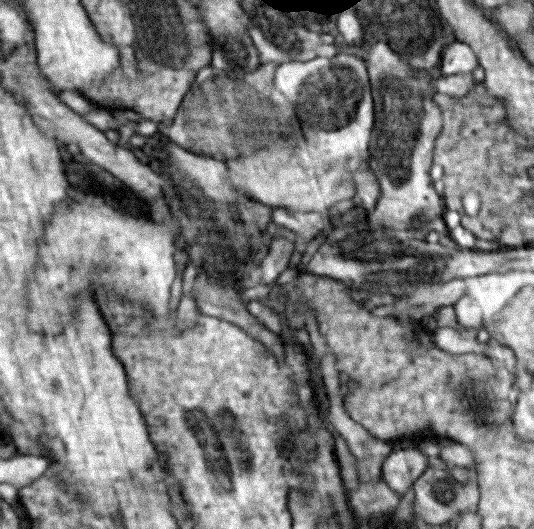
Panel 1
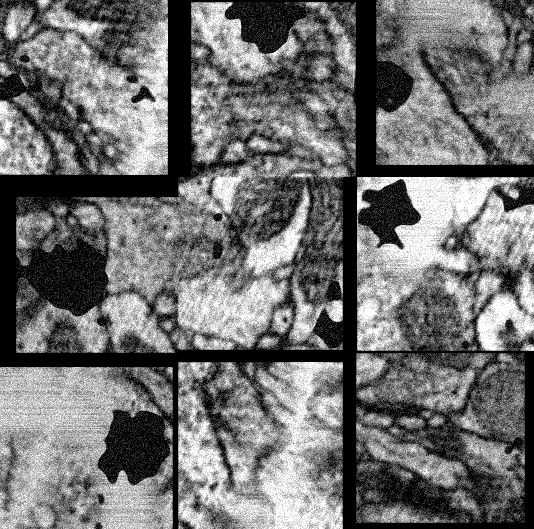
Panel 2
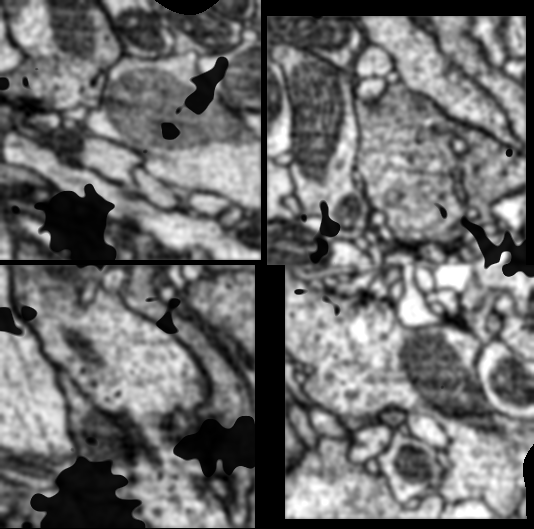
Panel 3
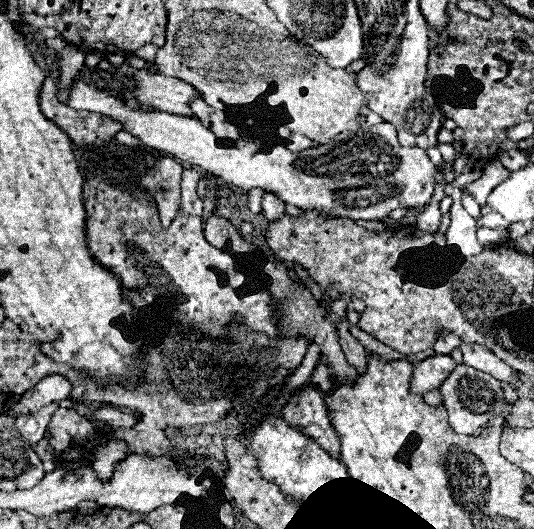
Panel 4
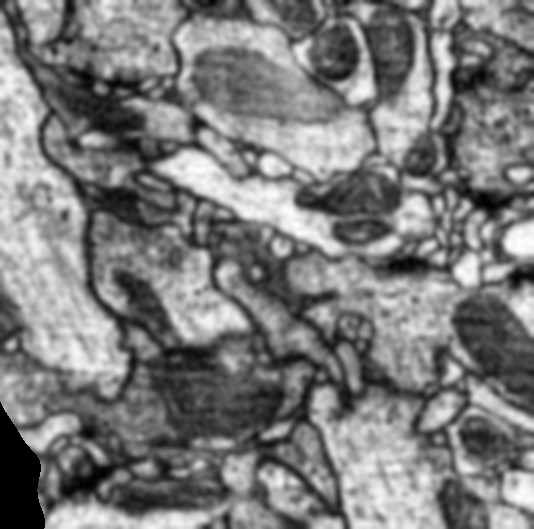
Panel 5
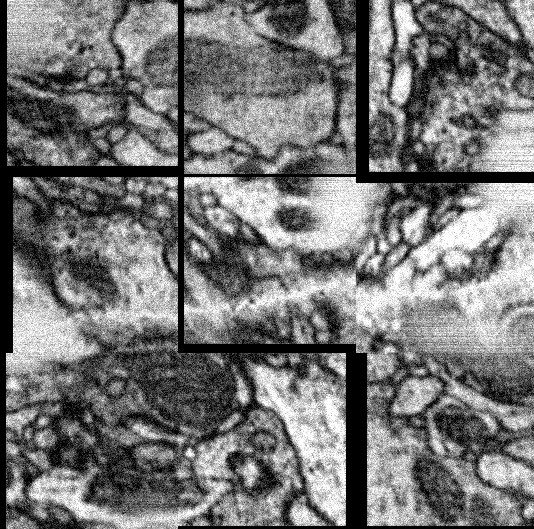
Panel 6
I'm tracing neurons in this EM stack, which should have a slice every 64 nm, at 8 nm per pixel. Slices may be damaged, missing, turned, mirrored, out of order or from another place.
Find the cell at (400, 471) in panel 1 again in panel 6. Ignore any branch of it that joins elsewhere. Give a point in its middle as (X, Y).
(415, 394)

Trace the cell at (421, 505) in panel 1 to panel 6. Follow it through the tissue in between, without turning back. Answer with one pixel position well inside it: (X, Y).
(454, 429)

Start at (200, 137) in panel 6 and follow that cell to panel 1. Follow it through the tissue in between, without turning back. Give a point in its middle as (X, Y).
(308, 225)

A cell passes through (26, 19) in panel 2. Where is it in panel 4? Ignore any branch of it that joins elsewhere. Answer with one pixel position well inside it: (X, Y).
(274, 209)

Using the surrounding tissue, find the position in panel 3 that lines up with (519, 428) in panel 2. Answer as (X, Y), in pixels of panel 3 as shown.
(147, 134)

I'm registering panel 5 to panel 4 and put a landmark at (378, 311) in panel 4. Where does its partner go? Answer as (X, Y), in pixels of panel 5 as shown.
(384, 342)

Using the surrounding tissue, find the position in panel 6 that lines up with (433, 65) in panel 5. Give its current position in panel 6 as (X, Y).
(394, 30)

